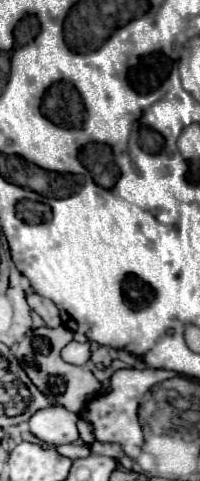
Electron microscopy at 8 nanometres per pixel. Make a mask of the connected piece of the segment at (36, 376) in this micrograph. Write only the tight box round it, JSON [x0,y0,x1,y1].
[16,326,100,412]

